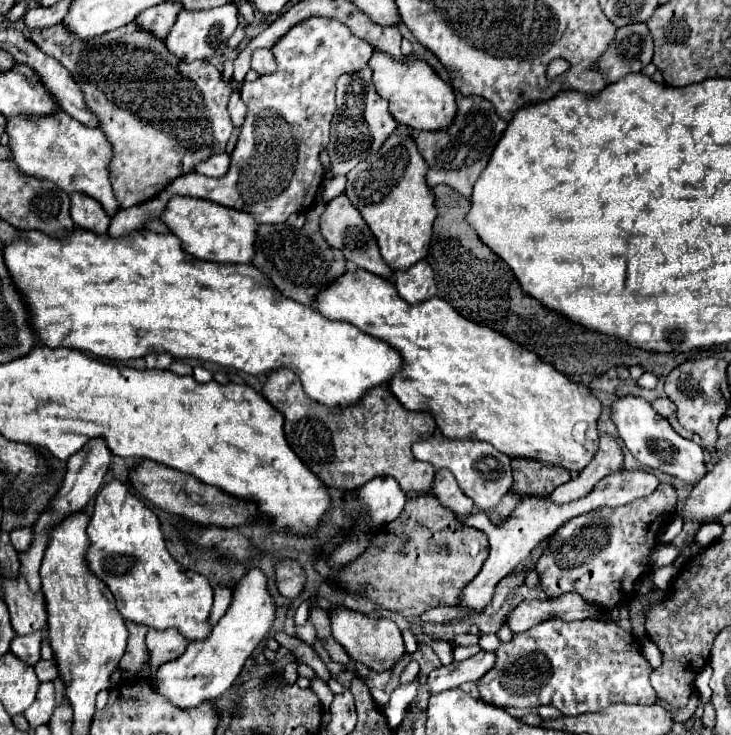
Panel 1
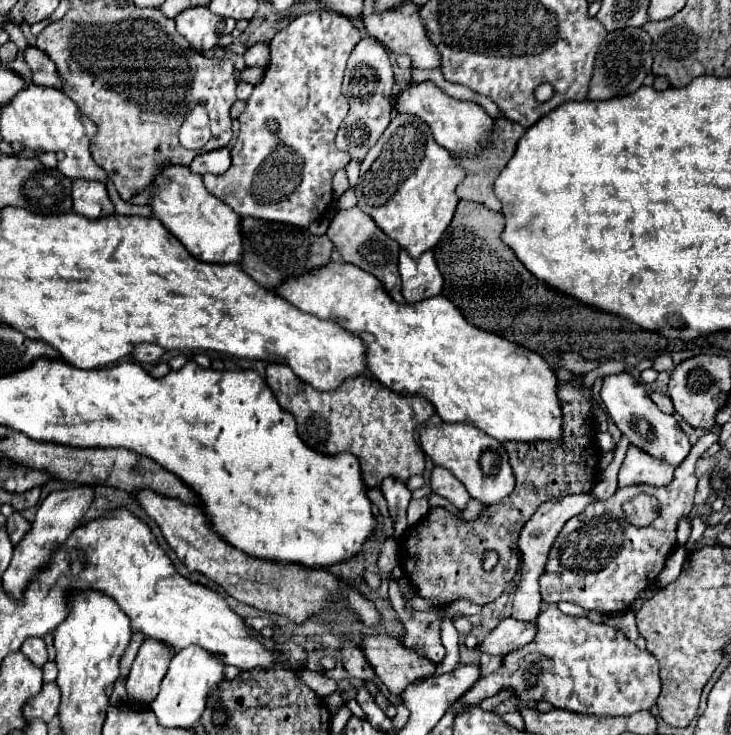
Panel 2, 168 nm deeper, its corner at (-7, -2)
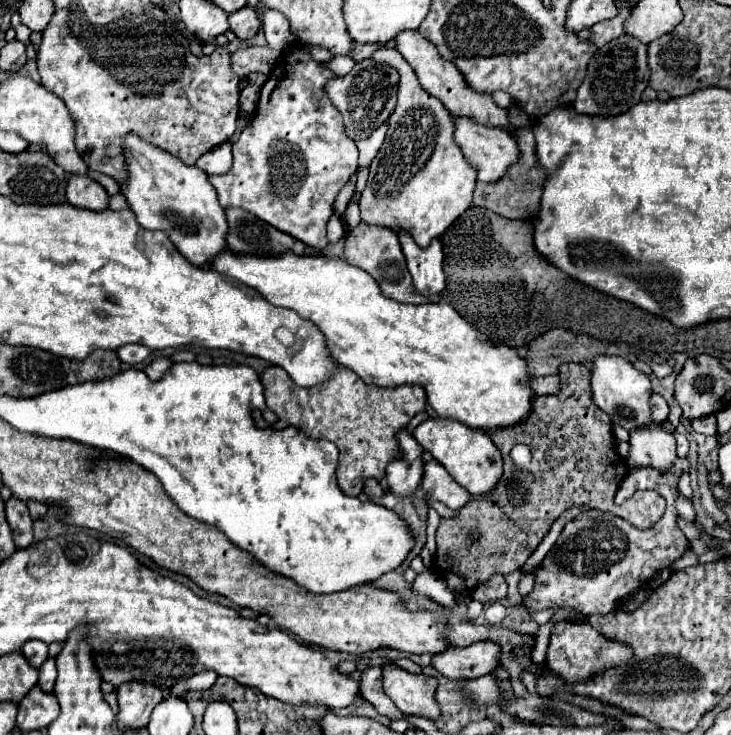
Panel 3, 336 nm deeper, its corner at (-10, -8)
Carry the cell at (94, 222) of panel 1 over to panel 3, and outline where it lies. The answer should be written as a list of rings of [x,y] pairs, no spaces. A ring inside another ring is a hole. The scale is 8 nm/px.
[[[69,176],[67,202],[83,210],[103,212],[109,208],[109,194],[89,176]]]

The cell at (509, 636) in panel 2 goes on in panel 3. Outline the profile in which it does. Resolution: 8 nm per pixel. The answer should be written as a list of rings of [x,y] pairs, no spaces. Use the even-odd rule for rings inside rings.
[[[491,640],[475,642],[467,648],[449,648],[433,656],[433,666],[447,678],[479,678],[491,674],[499,664],[501,646]]]

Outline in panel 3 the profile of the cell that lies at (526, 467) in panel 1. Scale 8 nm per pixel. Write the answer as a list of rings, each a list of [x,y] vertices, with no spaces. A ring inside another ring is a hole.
[[[563,364],[561,370],[559,370],[559,378],[561,378],[561,390],[559,390],[559,394],[555,394],[555,396],[535,396],[531,420],[527,420],[527,424],[523,424],[523,428],[503,428],[503,432],[493,432],[493,434],[491,434],[491,440],[497,444],[499,450],[503,450],[503,466],[505,466],[503,478],[499,480],[495,492],[491,492],[491,496],[487,496],[487,498],[485,498],[485,496],[473,496],[473,498],[469,500],[469,504],[463,506],[463,508],[457,512],[455,518],[441,518],[441,524],[439,524],[439,530],[437,530],[437,550],[435,550],[437,560],[435,560],[435,562],[439,564],[439,570],[437,570],[439,578],[447,584],[447,588],[449,588],[451,592],[459,592],[459,594],[461,594],[461,592],[465,592],[465,590],[473,590],[473,588],[485,584],[495,572],[507,576],[509,572],[521,570],[521,566],[527,562],[527,558],[533,554],[533,550],[539,546],[539,542],[541,542],[543,536],[547,534],[549,526],[551,526],[567,508],[571,508],[571,506],[575,506],[575,504],[577,504],[577,506],[587,504],[591,510],[613,512],[613,506],[615,506],[615,504],[613,504],[613,496],[615,496],[615,492],[617,492],[617,488],[619,488],[619,484],[621,484],[621,480],[627,476],[627,464],[625,464],[625,460],[615,452],[613,420],[611,420],[611,416],[607,416],[603,410],[599,410],[599,408],[595,406],[595,402],[593,402],[593,396],[591,396],[591,370],[589,370],[587,366],[583,366],[583,364]],[[515,444],[527,444],[527,446],[531,448],[533,460],[531,460],[531,466],[529,466],[527,472],[525,472],[525,470],[519,470],[519,468],[511,462],[511,458],[509,458],[509,452],[511,452],[511,448],[513,448]],[[471,532],[477,532],[477,534],[479,534],[479,540],[471,540],[471,538],[469,538]],[[451,550],[455,550],[455,552],[453,552],[453,562],[451,562],[449,566],[443,566],[443,560],[445,560],[445,562],[449,560],[449,552],[451,552]]]

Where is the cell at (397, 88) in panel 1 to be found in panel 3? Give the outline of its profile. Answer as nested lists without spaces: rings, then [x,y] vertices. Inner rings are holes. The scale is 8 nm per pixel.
[[[453,114],[453,124],[455,124],[453,138],[455,138],[457,146],[463,150],[465,160],[477,170],[477,180],[481,180],[481,182],[499,180],[501,176],[505,176],[505,172],[511,166],[511,162],[515,162],[519,158],[517,142],[511,136],[511,132],[507,132],[505,128],[477,124],[473,118],[457,116],[457,114]]]

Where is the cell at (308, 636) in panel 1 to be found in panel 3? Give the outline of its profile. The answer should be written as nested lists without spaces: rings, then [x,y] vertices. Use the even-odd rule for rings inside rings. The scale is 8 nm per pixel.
[[[367,480],[363,492],[365,492],[371,500],[379,500],[379,498],[383,498],[383,494],[385,494],[385,490],[381,488],[381,484],[379,484],[377,480]]]

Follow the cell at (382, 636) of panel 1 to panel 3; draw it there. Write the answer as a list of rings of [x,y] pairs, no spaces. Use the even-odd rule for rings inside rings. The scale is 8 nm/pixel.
[[[393,662],[383,664],[383,690],[403,714],[437,718],[439,706],[435,702],[435,688],[435,676],[411,674]]]

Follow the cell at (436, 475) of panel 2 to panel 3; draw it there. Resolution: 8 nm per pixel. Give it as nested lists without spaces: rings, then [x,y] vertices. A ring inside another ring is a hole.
[[[431,460],[425,464],[425,472],[423,472],[423,490],[429,498],[433,500],[439,500],[443,502],[445,506],[449,506],[451,510],[459,510],[463,508],[471,494],[459,486],[451,474],[437,462],[437,460]]]

